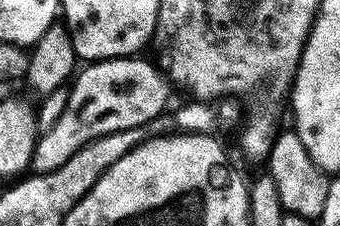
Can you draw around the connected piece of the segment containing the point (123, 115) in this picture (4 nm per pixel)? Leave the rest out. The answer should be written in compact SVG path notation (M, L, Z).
M133 55L115 57L109 61L93 61L75 74L65 110L52 126L45 128L36 138L36 149L32 152L30 164L33 174L49 173L62 167L66 159L70 159L94 139L123 129L143 130L144 125L151 126L165 112L169 84L155 64L150 65L142 58Z

